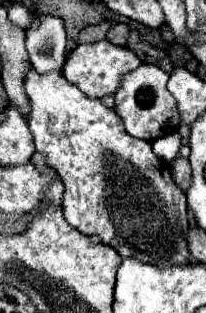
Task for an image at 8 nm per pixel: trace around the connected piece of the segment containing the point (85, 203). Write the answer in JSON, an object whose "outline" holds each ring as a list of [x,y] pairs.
{"outline":[[[29,68],[27,76],[25,76],[25,94],[31,102],[31,112],[29,112],[29,128],[33,132],[33,138],[35,138],[35,152],[43,154],[45,156],[45,162],[63,178],[63,184],[65,184],[65,198],[63,198],[63,212],[65,212],[65,218],[67,222],[77,228],[81,234],[97,234],[103,238],[103,242],[111,248],[115,248],[123,258],[127,256],[133,256],[141,262],[149,262],[149,264],[155,264],[155,266],[171,266],[171,264],[183,264],[183,262],[189,262],[189,248],[187,248],[187,202],[185,202],[185,192],[173,182],[173,176],[171,176],[171,170],[169,166],[157,158],[151,150],[151,142],[147,140],[139,140],[139,138],[133,138],[131,134],[125,132],[123,128],[123,122],[119,120],[119,116],[107,108],[101,100],[93,100],[93,98],[87,98],[77,86],[69,84],[63,76],[61,70],[53,70],[53,72],[47,72],[47,74],[39,74],[37,70]]]}

